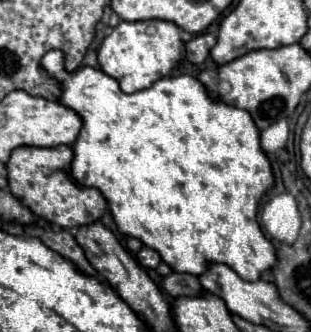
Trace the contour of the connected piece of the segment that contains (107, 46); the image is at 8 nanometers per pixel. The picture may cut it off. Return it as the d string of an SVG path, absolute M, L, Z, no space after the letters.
M150 19L150 21L122 21L114 27L114 31L104 39L98 49L98 65L100 69L114 77L120 83L124 93L136 93L148 89L154 81L166 77L174 65L182 57L182 39L180 31L170 21Z

